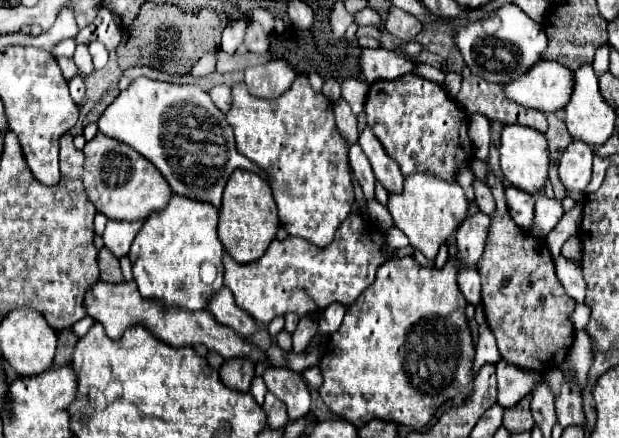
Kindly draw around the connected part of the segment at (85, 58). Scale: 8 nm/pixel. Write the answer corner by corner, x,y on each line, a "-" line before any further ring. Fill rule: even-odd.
77,44
73,60
79,68
79,74
91,74
93,72
93,62
91,62
91,54
87,50
87,44

